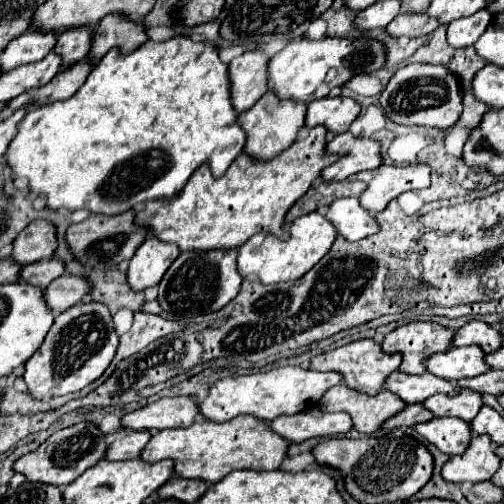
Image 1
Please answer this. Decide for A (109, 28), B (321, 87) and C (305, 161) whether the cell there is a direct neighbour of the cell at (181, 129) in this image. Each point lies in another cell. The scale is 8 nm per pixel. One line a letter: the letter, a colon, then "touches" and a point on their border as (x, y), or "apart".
A: touches (119, 51)
B: apart
C: touches (191, 175)

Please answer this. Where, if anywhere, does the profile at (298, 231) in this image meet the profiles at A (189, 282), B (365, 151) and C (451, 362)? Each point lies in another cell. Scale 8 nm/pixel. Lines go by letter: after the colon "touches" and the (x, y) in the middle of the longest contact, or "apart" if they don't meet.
A: touches (236, 265)
B: apart
C: apart

